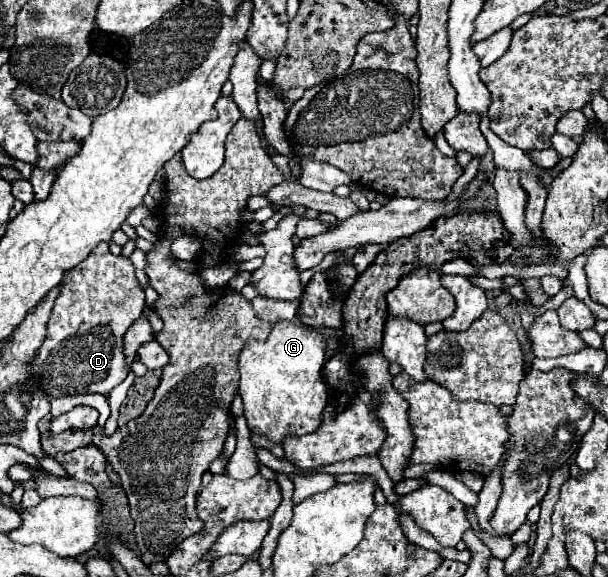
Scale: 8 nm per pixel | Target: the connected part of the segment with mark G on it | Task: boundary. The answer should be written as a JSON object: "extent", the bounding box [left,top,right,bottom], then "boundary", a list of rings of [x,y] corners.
{"extent":[239,320,329,444],"boundary":[[[283,320],[273,324],[265,342],[249,340],[239,356],[239,394],[249,430],[265,436],[273,444],[281,444],[291,434],[303,436],[315,432],[329,398],[321,378],[323,358],[323,336],[297,322]]]}

